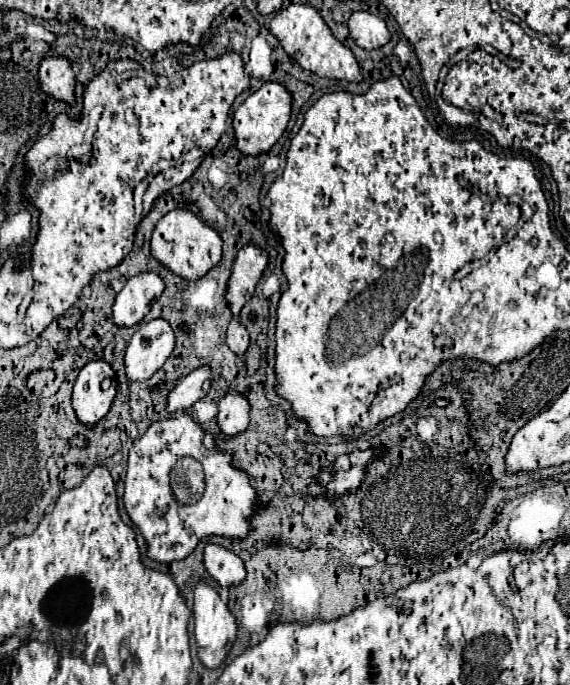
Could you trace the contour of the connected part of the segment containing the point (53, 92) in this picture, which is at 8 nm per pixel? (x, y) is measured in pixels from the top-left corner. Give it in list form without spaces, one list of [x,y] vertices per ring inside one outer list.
[[[63,55],[59,57],[43,57],[39,65],[39,81],[47,95],[73,103],[73,89],[75,89],[75,75],[71,69],[71,61]]]

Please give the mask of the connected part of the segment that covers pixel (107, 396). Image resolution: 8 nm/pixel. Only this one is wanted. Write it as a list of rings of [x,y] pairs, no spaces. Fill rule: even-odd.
[[[91,361],[87,363],[75,381],[73,387],[73,409],[81,423],[95,425],[103,419],[117,395],[117,377],[115,369],[107,361]],[[105,379],[113,379],[109,389],[101,389]]]

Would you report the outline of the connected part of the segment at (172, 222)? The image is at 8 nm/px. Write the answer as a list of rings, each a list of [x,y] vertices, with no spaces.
[[[169,211],[153,229],[151,239],[151,253],[155,259],[159,259],[165,267],[169,267],[173,273],[177,273],[183,279],[195,281],[203,277],[209,269],[219,265],[221,261],[221,247],[223,239],[215,229],[205,225],[197,215],[191,211]]]

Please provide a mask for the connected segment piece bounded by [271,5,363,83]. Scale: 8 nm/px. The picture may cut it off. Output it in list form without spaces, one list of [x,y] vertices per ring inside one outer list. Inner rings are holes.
[[[289,5],[275,13],[271,19],[271,33],[281,41],[287,55],[291,55],[303,69],[317,73],[319,77],[329,79],[341,79],[341,81],[353,81],[361,83],[361,67],[353,55],[353,51],[343,45],[327,27],[327,23],[321,19],[315,7],[311,5]]]

